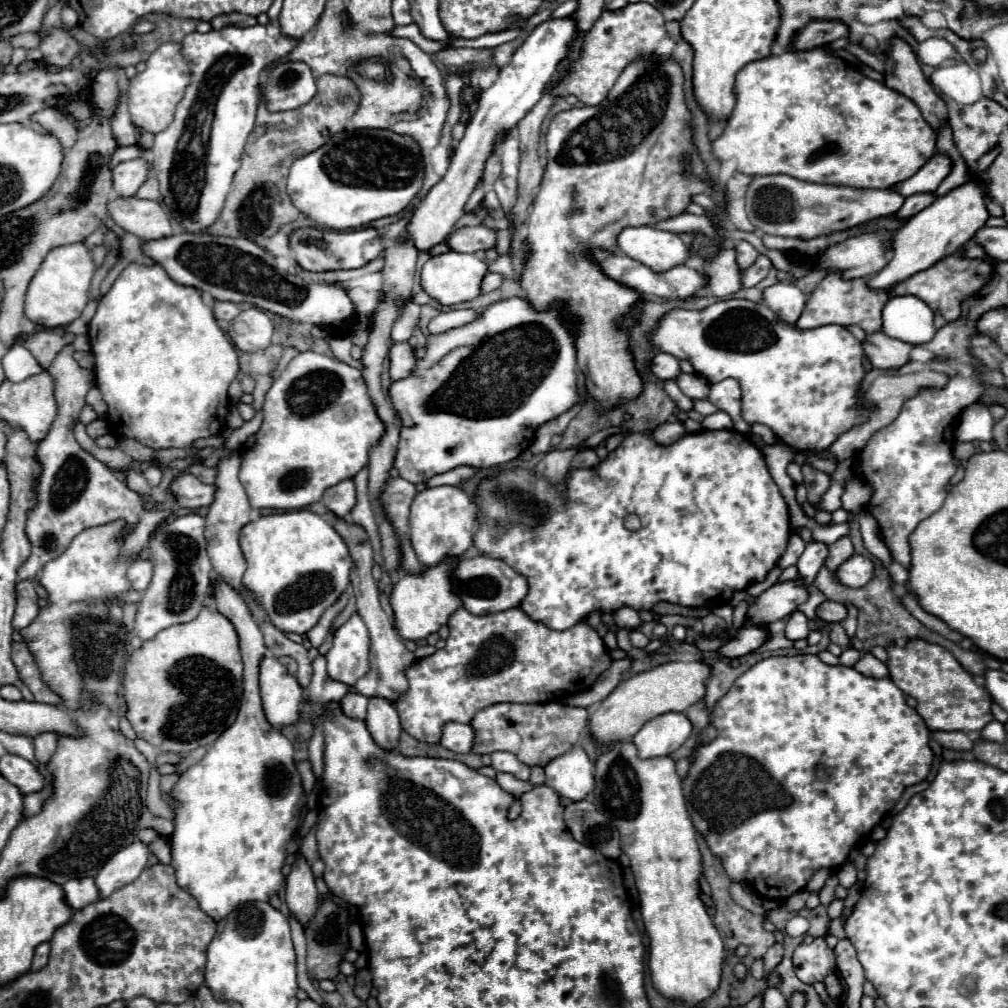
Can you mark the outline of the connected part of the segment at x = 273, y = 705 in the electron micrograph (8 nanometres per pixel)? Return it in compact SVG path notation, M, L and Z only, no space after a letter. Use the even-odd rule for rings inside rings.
M264 655L260 661L260 697L266 719L274 727L298 721L304 689L276 657Z

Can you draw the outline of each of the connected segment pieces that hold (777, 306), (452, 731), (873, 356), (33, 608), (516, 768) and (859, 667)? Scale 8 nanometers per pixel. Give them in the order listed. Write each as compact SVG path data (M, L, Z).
M776 283L764 289L764 303L786 323L796 323L806 305L806 295L792 283Z
M450 721L442 727L442 739L440 739L442 747L454 753L470 753L472 743L474 743L474 731L470 725Z
M876 331L866 335L866 339L862 341L862 349L874 367L890 369L890 367L900 367L902 363L908 361L908 353L912 345L892 339L882 331Z
M20 581L16 585L16 613L12 627L14 629L24 629L30 625L38 615L38 595L34 591L32 581Z
M496 751L490 757L492 757L492 767L496 771L510 773L516 779L522 779L522 781L528 781L530 779L530 767L524 765L522 761L518 761L516 755L510 755L510 753L504 753L504 751Z
M864 653L862 659L854 665L854 669L866 677L874 677L874 679L880 679L880 677L886 677L888 675L888 669L884 663L880 663L872 653Z

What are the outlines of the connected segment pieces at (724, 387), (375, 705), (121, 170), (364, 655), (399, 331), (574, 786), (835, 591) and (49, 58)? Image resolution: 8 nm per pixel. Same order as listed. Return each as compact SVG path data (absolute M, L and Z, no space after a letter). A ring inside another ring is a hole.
M724 379L724 381L710 385L708 401L714 403L720 411L730 415L736 431L744 434L750 433L750 425L740 415L740 385L736 379Z
M378 697L370 699L366 727L368 727L374 743L380 749L396 751L402 727L400 727L400 719L398 719L396 707L390 701L378 699Z
M134 159L134 161L120 163L112 171L114 191L120 197L132 197L132 195L136 195L138 187L148 179L150 173L152 173L152 167L146 159Z
M354 613L334 635L334 645L326 653L326 671L332 681L340 681L348 687L354 687L368 669L370 657L370 633Z
M406 303L404 311L400 313L400 317L396 319L394 327L392 327L392 341L408 341L416 329L420 321L420 305L416 303Z
M572 747L568 753L552 759L544 771L546 785L564 799L582 801L594 789L594 765L582 747Z
M874 559L874 563L876 563L874 577L864 587L860 587L860 589L844 589L842 585L836 583L836 579L832 577L832 573L828 573L828 569L824 565L822 565L822 569L818 571L818 575L814 579L814 587L818 587L828 601L836 601L836 603L842 603L842 605L850 603L850 605L854 605L858 609L858 631L856 631L856 635L864 643L866 651L870 651L872 647L884 647L886 649L886 647L896 645L900 641L904 643L904 641L912 641L912 639L924 639L928 643L936 643L940 647L948 649L970 675L984 677L984 673L988 669L986 663L984 663L984 655L978 653L978 651L964 651L960 645L956 645L956 643L940 637L938 633L934 633L934 631L926 629L922 623L918 623L908 611L904 611L904 607L900 605L900 601L894 597L894 593L890 589L890 583L888 583L888 579L890 579L888 571L880 565L878 559Z
M54 29L48 39L40 45L40 51L44 53L44 61L48 65L56 65L56 67L68 67L70 61L76 57L76 53L80 51L78 43L60 29Z

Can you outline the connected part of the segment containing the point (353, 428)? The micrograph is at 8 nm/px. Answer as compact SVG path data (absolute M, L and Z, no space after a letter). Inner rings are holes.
M312 351L298 353L288 363L266 393L262 413L262 427L242 445L240 467L240 481L248 493L250 505L258 509L304 509L320 501L328 487L352 479L368 463L370 447L378 443L384 433L384 423L378 419L366 395L362 373L334 357Z

